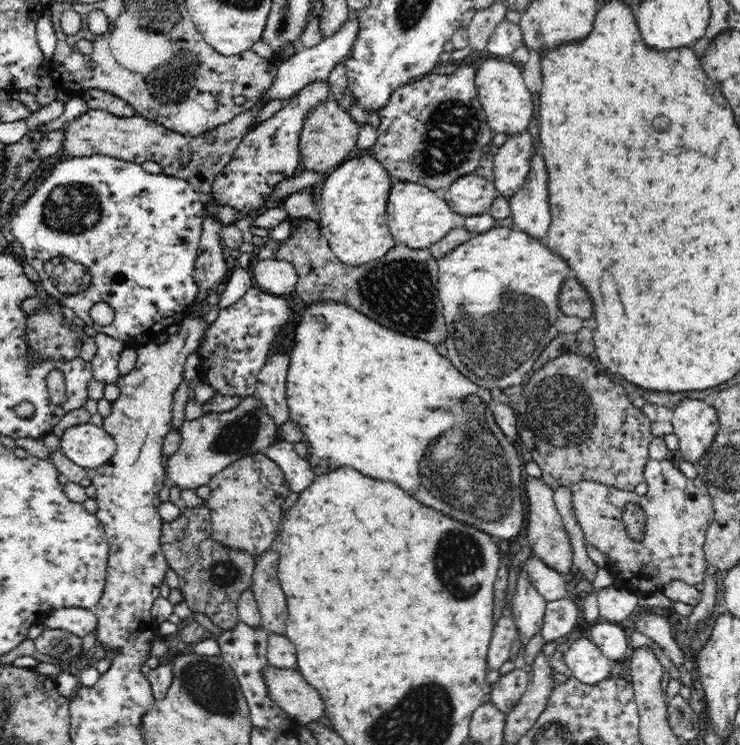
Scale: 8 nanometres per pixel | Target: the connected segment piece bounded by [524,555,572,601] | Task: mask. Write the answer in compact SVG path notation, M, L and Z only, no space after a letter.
M533 555L528 556L524 566L529 572L533 586L547 601L572 597L568 592L568 584L566 578L564 578L565 574L561 574L560 571L548 567L548 564L545 564Z

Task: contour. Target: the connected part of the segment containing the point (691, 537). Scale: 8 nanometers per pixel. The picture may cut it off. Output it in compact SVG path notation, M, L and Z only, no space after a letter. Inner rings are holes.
M674 458L648 460L644 480L649 489L643 496L600 482L582 481L571 486L573 509L586 542L614 561L615 566L610 568L615 578L614 585L627 588L641 600L646 595L661 591L670 580L682 580L688 585L702 583L705 572L711 570L703 547L715 517L712 499L698 483L688 479L674 466L674 461ZM626 502L639 504L648 515L646 536L642 542L634 542L625 531L621 515Z

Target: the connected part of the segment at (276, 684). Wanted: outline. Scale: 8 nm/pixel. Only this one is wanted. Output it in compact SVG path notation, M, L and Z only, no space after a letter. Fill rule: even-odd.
M268 666L264 670L268 689L276 704L286 711L298 724L308 725L324 721L324 700L296 669Z

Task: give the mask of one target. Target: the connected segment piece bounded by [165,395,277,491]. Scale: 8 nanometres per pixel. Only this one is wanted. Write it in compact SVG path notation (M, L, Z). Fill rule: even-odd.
M254 395L245 397L238 408L230 412L208 411L196 420L184 419L179 427L182 433L180 448L167 459L165 480L178 490L196 490L206 486L212 476L222 472L228 465L241 458L260 452L276 444L277 428L265 407Z

